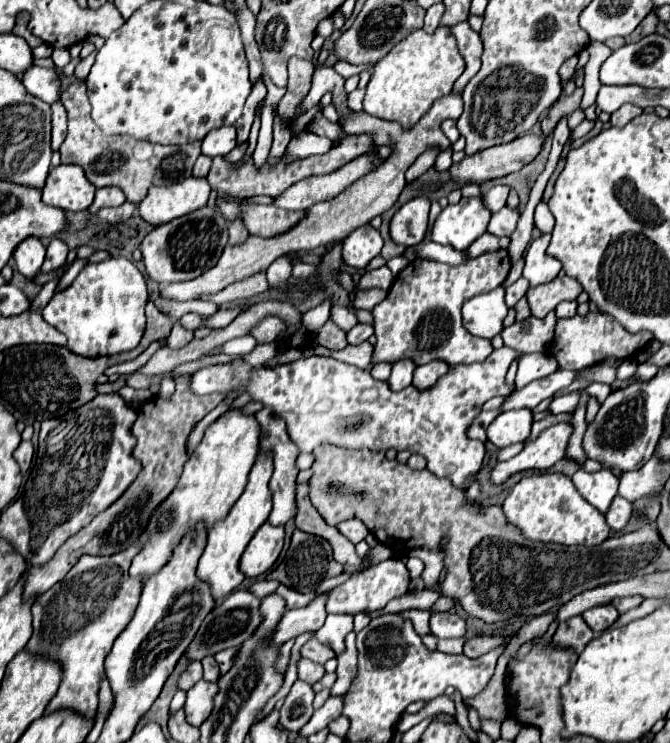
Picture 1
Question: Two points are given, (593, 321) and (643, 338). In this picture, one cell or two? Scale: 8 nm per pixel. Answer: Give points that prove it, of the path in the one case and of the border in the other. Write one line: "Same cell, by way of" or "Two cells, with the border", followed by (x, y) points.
Same cell, by way of (608, 345)

